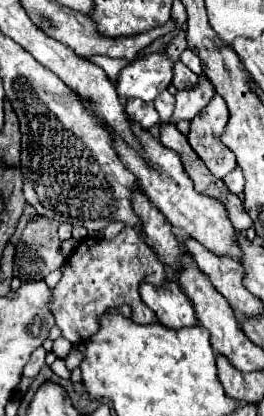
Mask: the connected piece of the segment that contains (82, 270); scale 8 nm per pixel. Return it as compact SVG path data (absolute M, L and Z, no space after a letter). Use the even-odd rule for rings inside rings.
M125 226L115 238L103 240L95 236L83 238L75 252L65 260L61 266L61 280L51 290L51 304L49 310L55 318L61 336L67 338L71 344L79 344L79 340L91 338L99 330L99 314L107 308L119 308L121 304L131 304L133 320L137 324L155 324L157 318L153 310L149 310L139 298L139 284L151 282L159 286L165 282L165 266L149 250L143 236L131 226Z

